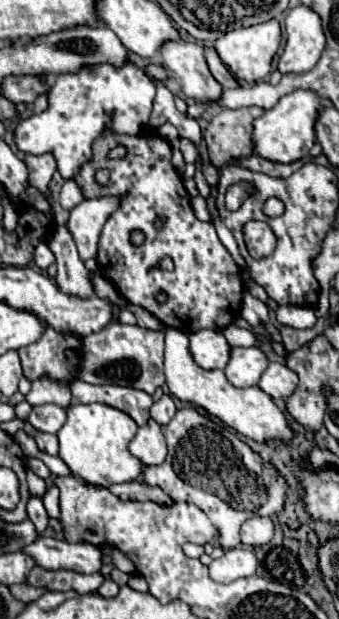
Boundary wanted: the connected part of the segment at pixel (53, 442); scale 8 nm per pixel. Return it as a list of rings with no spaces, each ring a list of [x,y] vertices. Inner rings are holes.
[[[37,433],[35,435],[35,443],[39,447],[39,451],[47,453],[47,455],[59,455],[59,443],[57,437],[51,433]]]

